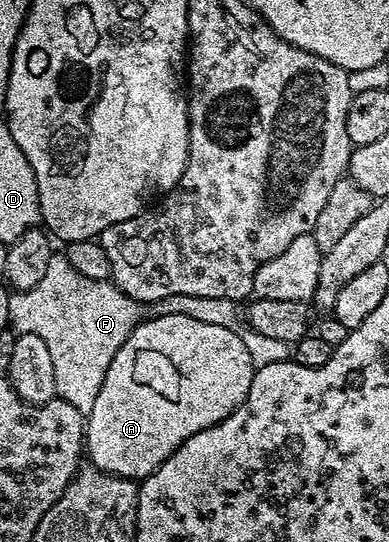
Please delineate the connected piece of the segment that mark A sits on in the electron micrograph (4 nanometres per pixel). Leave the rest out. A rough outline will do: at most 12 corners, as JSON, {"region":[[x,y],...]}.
{"region":[[144,319],[121,343],[85,453],[148,477],[249,395],[238,332]]}

